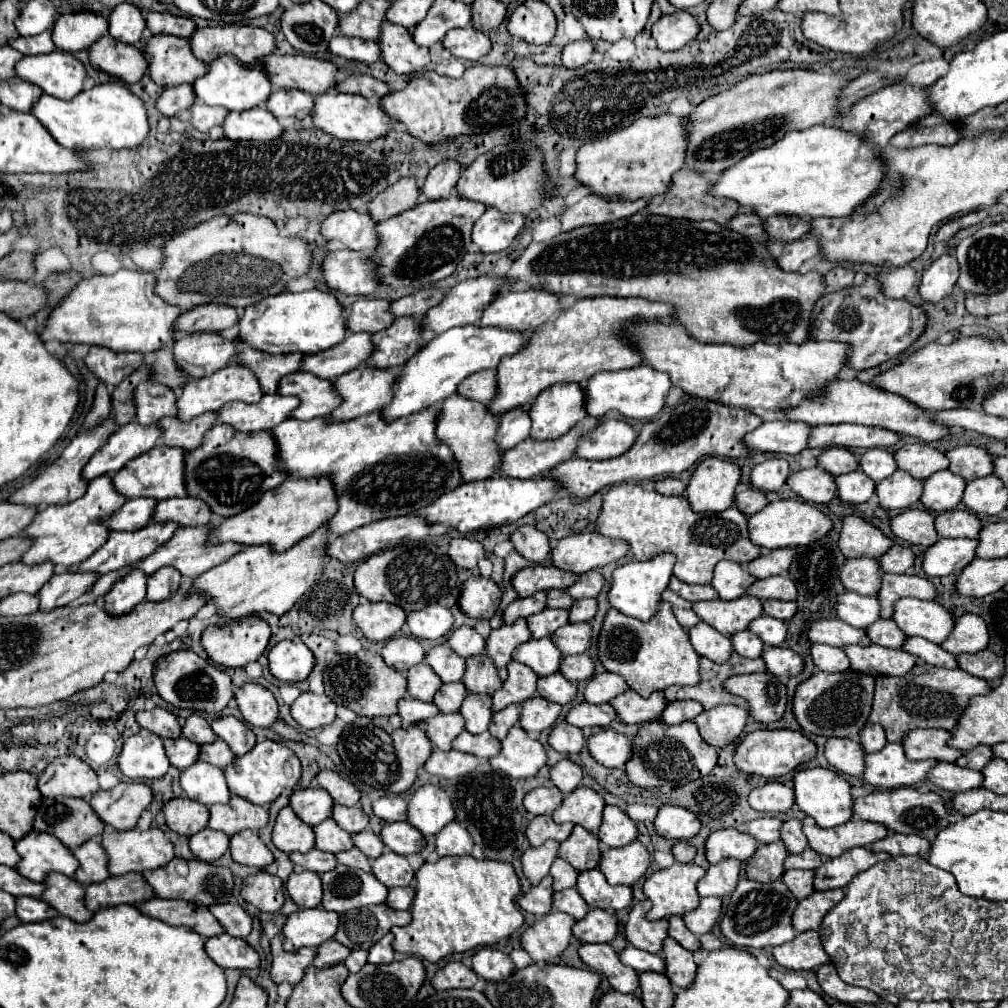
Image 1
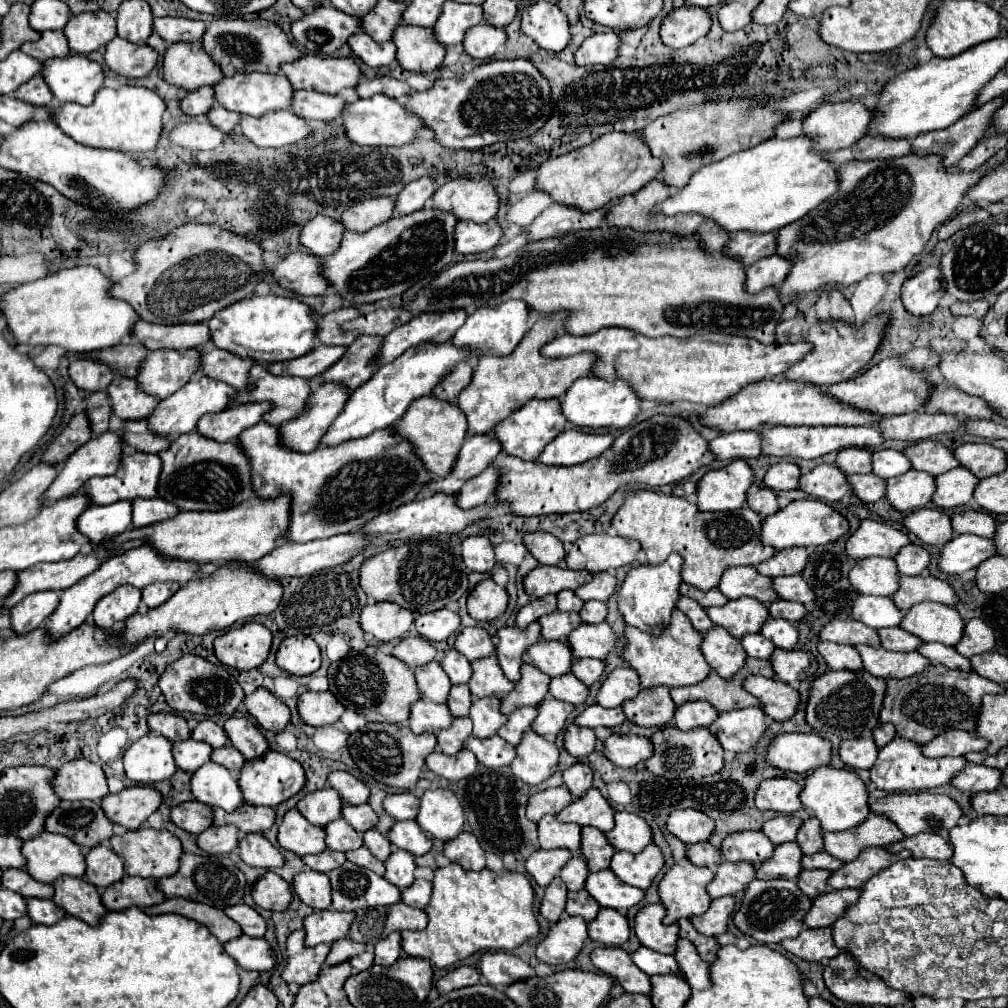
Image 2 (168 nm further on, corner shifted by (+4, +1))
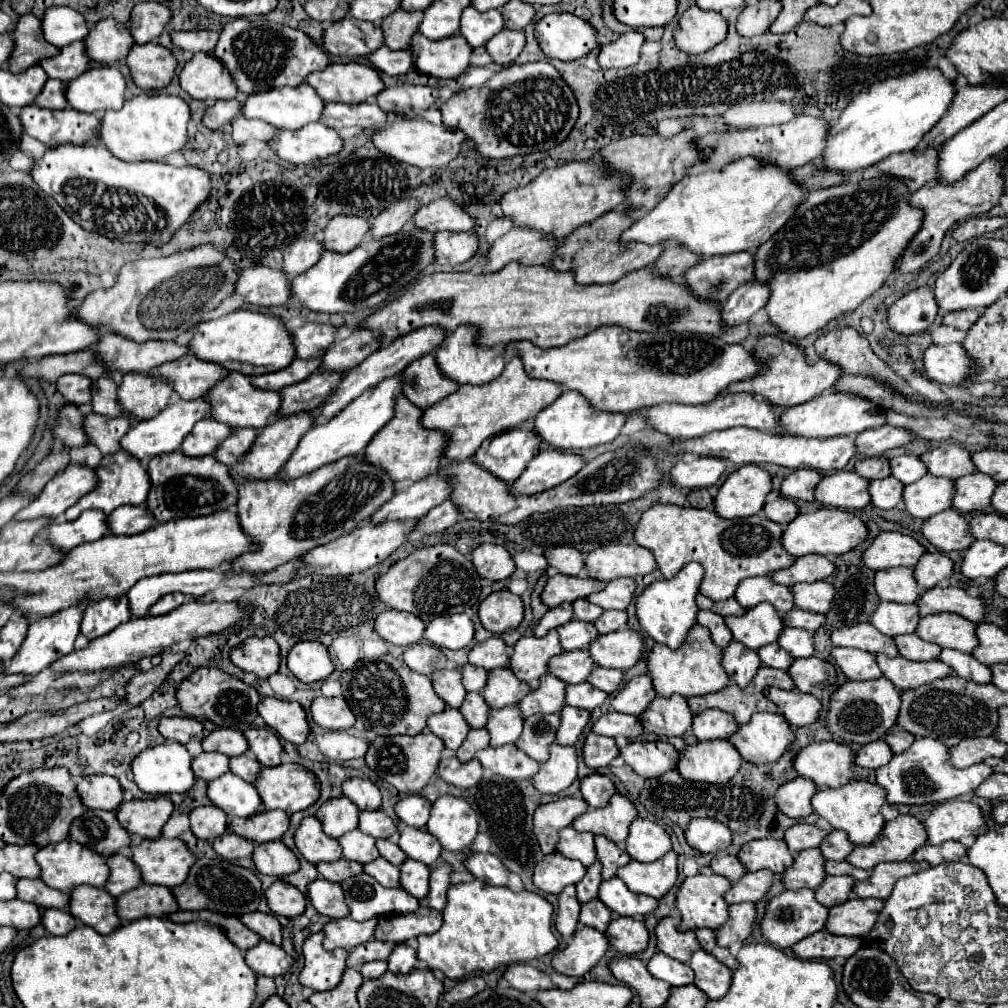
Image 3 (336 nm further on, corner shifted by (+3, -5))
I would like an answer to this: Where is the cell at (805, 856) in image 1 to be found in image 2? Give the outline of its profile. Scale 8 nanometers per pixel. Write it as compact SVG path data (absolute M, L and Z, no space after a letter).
M818 852L818 854L812 854L812 856L804 856L804 860L802 860L802 866L804 868L826 868L826 870L840 870L842 866L844 866L844 862L842 860L838 860L838 858L834 858L834 856L830 856L828 852Z

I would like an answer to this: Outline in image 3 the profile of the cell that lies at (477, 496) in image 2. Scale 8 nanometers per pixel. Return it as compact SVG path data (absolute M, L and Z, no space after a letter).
M445 500L443 504L435 506L427 516L423 516L417 524L417 530L423 534L439 534L451 526L455 526L461 520L461 512L459 510L451 510L453 504L451 500Z

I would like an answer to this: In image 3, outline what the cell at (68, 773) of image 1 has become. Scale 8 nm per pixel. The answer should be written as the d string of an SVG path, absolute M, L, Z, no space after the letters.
M107 774L83 776L83 780L77 784L77 794L87 808L113 812L121 804L121 792L119 782Z

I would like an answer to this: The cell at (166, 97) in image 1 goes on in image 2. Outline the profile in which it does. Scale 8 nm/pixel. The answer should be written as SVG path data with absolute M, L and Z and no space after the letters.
M200 88L190 92L182 100L182 110L188 116L202 116L202 114L208 114L212 104L214 104L214 88Z

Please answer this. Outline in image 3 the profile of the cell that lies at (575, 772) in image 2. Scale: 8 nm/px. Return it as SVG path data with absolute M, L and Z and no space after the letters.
M589 774L581 780L579 784L579 790L583 794L583 800L591 806L591 808L601 808L607 804L609 796L615 794L615 786L613 782L603 776L603 774Z

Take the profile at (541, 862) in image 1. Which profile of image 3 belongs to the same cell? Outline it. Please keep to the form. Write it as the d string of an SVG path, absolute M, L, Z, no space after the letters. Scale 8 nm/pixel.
M557 852L537 862L533 870L533 882L547 894L559 894L567 884L577 884L585 876L585 866L577 860L569 860Z

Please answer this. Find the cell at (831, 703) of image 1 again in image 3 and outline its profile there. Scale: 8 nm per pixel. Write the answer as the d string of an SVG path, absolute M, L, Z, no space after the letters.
M885 678L853 682L847 680L843 686L835 688L827 706L825 728L835 736L835 740L845 744L869 744L887 734L887 730L895 724L899 712L899 690Z

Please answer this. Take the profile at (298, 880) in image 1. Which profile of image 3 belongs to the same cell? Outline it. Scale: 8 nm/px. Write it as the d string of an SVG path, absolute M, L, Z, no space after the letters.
M317 878L307 886L307 896L319 914L349 914L349 908L343 898L343 890L339 884Z

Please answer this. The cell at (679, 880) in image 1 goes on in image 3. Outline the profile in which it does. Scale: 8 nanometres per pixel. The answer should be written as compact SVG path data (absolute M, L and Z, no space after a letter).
M717 874L687 876L677 890L675 906L681 912L679 930L719 928L727 920L727 902L723 894L731 882Z

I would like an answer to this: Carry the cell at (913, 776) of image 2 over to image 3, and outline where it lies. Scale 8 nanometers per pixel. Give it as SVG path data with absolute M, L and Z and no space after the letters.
M915 738L909 750L895 754L889 764L875 770L877 784L885 788L889 804L939 804L953 800L961 794L973 792L993 770L985 764L973 764L969 768L951 768L945 764L947 746L935 738Z

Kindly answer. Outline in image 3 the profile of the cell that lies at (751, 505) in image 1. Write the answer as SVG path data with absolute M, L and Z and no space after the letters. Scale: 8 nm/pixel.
M779 496L779 498L771 500L771 502L765 502L763 514L765 514L769 520L787 526L799 512L797 512L797 506L795 506L793 500Z

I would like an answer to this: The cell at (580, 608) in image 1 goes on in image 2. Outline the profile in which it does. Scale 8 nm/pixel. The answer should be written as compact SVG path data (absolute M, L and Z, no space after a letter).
M590 600L584 604L584 608L580 610L580 618L586 622L586 624L598 624L598 622L604 622L608 616L608 606L604 602L598 602L598 600Z

